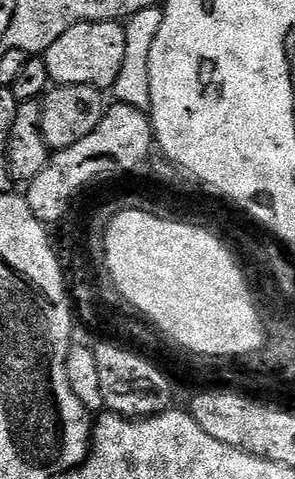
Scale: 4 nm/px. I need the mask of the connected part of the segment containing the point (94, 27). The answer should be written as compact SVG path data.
M83 22L74 24L42 57L46 64L46 72L50 72L50 83L57 86L73 86L86 84L101 88L112 88L118 80L118 74L126 59L126 30L120 22Z

